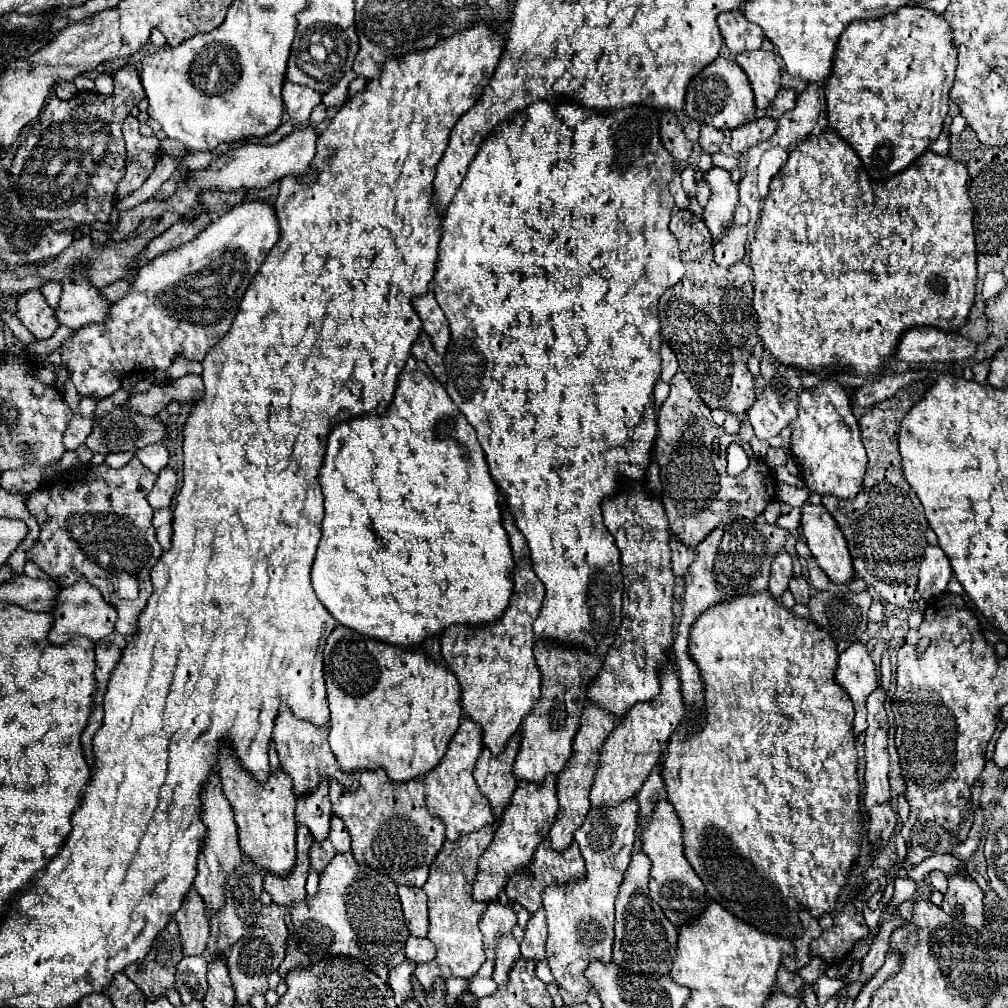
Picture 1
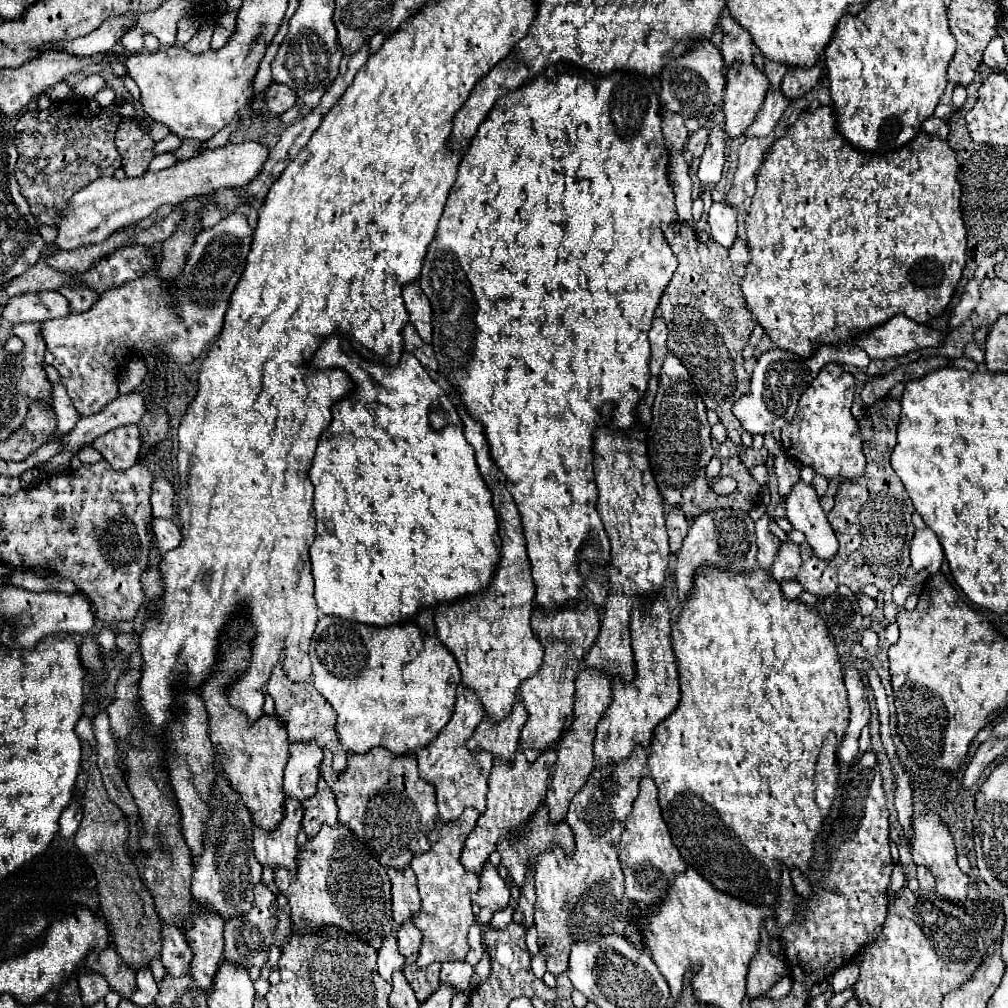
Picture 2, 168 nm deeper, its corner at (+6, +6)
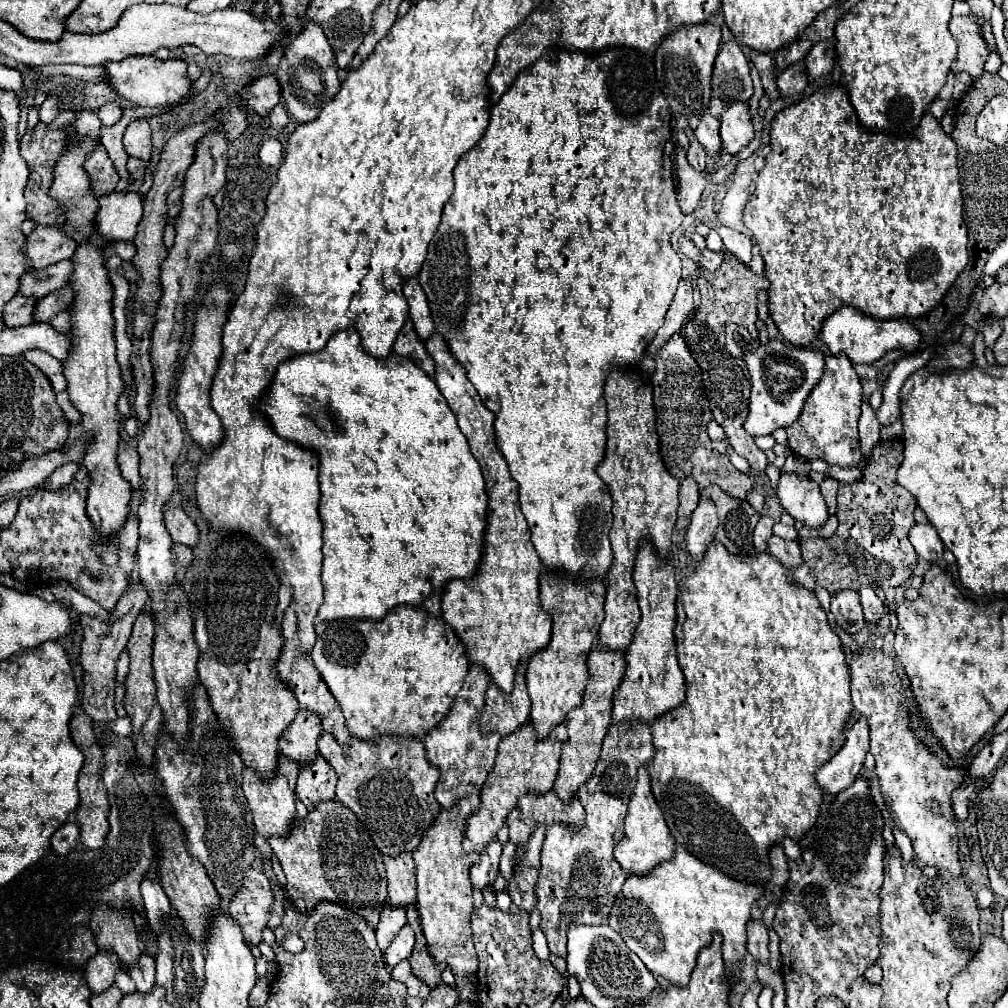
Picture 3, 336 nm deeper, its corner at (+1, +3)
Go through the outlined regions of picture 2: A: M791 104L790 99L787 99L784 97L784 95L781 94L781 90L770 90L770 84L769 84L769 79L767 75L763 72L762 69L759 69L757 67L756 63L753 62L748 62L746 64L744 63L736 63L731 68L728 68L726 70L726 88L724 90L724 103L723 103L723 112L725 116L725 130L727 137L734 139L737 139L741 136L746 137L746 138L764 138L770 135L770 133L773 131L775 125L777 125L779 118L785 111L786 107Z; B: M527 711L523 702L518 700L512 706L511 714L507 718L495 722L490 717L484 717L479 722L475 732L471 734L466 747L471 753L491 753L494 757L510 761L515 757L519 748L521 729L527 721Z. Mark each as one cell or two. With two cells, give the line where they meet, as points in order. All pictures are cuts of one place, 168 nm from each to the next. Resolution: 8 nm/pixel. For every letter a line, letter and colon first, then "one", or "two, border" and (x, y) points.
A: two, border (770, 90), (765, 95), (764, 101), (753, 119), (742, 132), (743, 135)
B: one

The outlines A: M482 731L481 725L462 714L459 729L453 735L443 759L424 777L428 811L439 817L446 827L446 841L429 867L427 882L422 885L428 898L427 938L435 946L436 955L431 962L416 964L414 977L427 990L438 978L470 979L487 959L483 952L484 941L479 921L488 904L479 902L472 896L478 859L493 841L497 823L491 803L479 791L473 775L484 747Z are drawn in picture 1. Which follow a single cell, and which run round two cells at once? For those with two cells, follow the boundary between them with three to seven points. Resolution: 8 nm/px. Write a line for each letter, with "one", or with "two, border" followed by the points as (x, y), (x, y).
A: two, border (495, 824), (484, 824), (455, 840), (446, 840)

